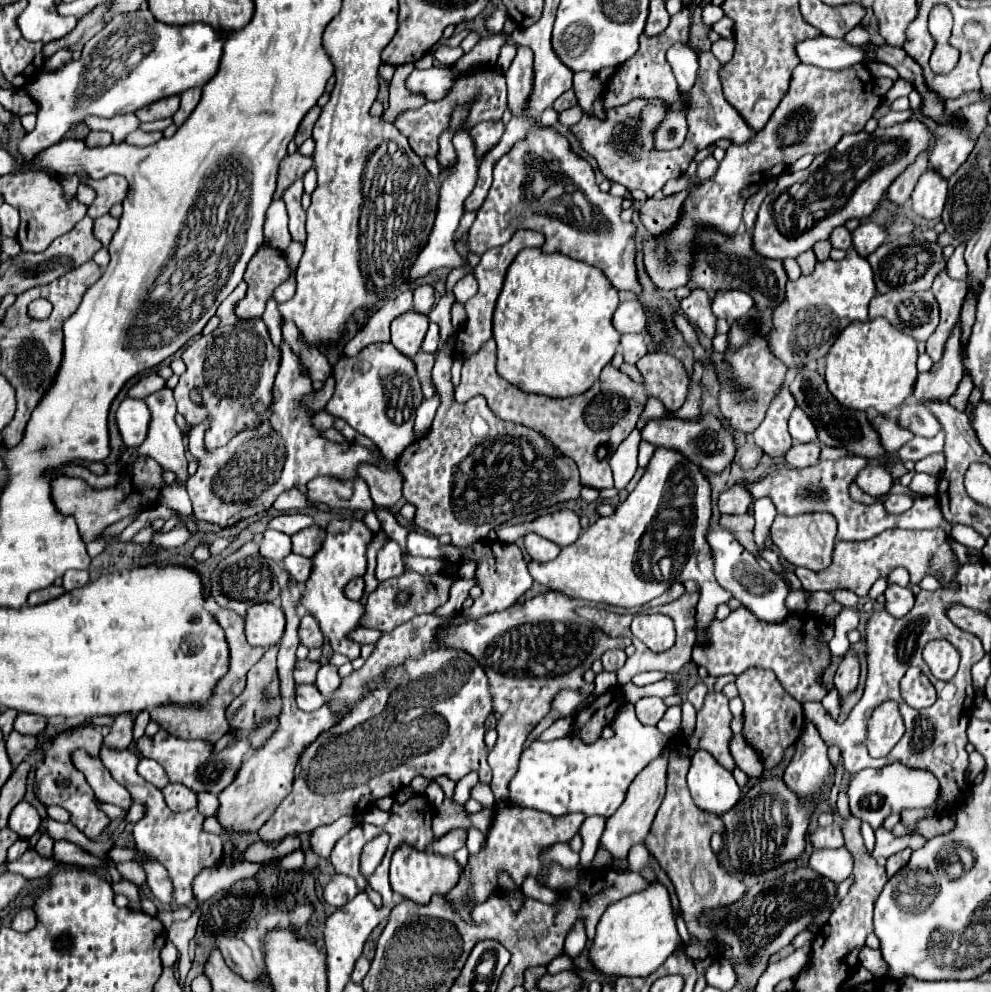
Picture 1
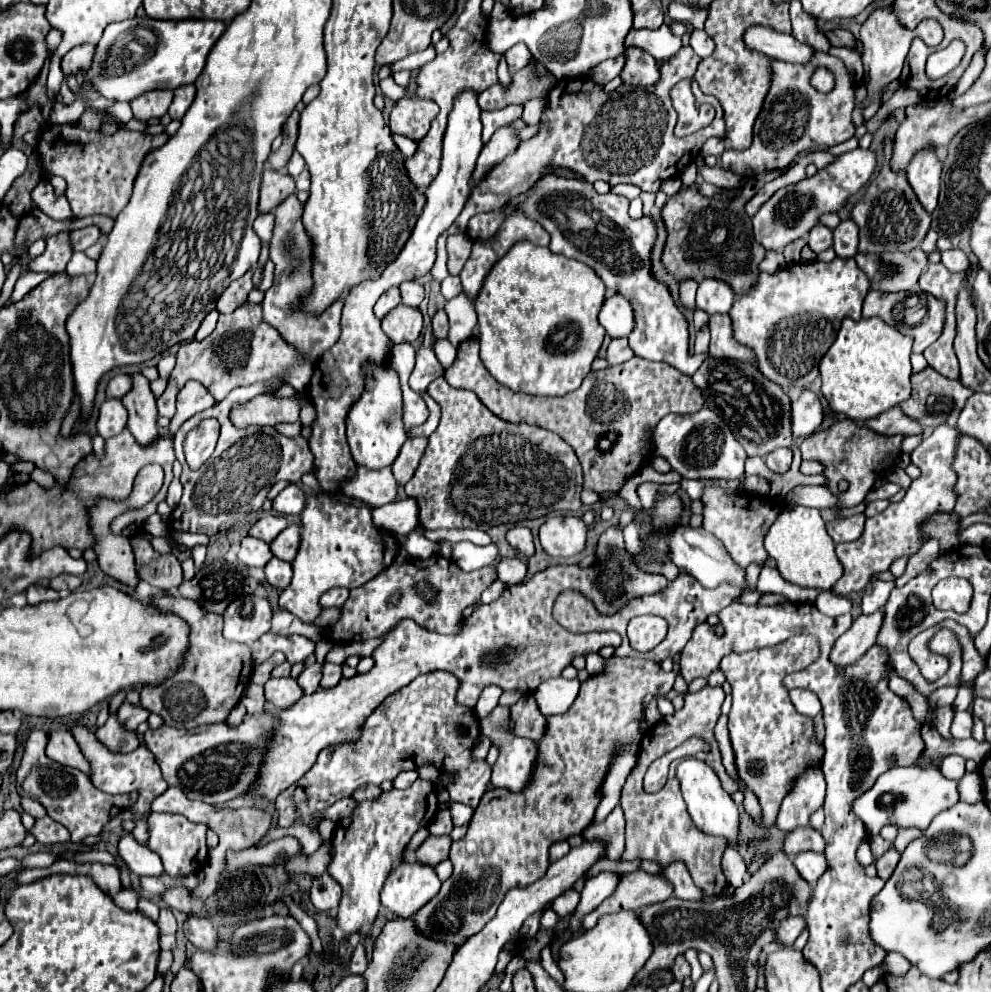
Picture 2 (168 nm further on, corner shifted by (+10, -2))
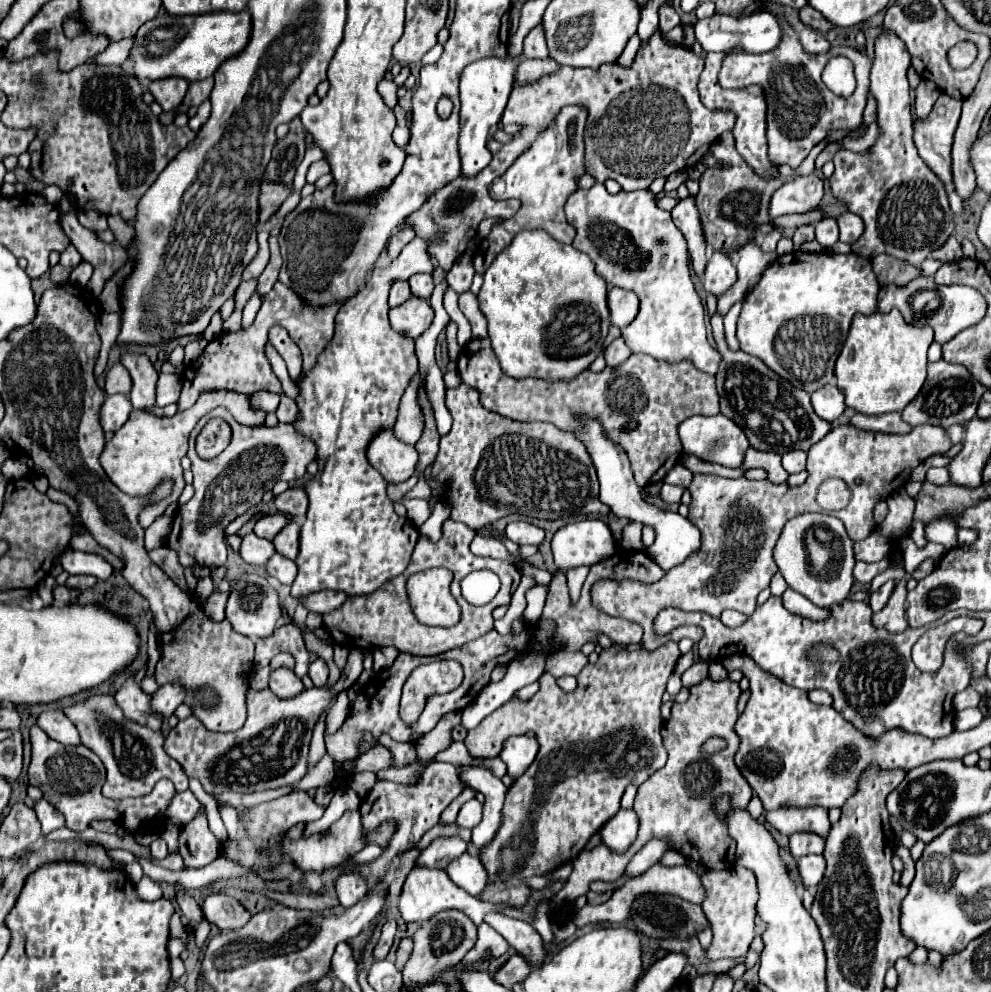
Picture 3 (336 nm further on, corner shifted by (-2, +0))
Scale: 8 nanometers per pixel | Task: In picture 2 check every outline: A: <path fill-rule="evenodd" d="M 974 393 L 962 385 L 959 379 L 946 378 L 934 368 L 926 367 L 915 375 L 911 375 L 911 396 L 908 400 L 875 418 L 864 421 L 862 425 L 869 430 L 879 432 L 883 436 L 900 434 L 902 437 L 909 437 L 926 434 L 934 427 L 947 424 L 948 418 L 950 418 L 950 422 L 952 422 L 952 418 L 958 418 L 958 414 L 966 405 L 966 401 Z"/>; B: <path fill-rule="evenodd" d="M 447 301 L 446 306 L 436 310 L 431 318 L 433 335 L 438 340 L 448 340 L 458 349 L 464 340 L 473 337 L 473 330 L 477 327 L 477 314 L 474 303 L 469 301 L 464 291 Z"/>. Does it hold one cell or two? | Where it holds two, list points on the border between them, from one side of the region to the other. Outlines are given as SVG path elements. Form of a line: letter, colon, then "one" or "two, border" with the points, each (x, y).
A: two, border (899, 405), (907, 416), (914, 418), (927, 430)
B: two, border (443, 308), (448, 319), (448, 329), (445, 338)

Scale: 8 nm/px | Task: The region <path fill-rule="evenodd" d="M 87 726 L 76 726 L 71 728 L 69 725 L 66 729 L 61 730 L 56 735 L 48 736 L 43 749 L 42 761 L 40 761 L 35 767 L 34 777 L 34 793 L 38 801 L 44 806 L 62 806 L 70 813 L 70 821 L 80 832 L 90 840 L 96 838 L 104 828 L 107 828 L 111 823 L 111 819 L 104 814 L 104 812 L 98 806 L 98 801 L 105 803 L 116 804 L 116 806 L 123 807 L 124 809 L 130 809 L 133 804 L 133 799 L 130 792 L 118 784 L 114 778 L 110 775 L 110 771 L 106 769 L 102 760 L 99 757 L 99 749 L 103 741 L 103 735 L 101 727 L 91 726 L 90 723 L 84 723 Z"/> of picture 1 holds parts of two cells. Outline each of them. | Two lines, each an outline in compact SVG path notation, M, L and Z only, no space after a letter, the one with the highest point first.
M84 723L87 726L76 726L61 730L56 735L48 736L43 749L42 761L35 767L34 793L38 801L44 806L62 806L70 813L70 821L80 832L90 840L96 838L104 828L111 823L111 819L104 814L98 806L98 801L86 777L82 772L73 766L71 754L76 749L84 749L90 755L99 757L99 749L103 741L101 727L91 726L90 723Z
M76 749L71 754L71 759L73 766L86 777L97 801L130 809L133 804L130 792L112 778L100 757L90 755L87 750Z

